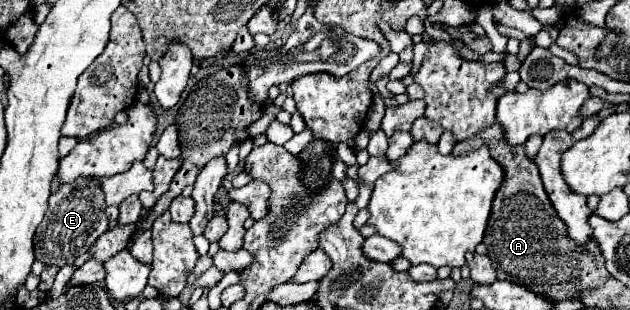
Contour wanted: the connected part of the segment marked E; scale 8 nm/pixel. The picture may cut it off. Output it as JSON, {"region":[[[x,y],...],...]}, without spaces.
{"region":[[[77,179],[75,185],[63,183],[51,193],[49,197],[49,209],[39,223],[33,245],[35,245],[35,259],[45,265],[71,265],[75,259],[83,253],[87,253],[99,235],[103,235],[109,229],[109,219],[105,215],[107,203],[105,195],[101,191],[99,179]]]}

